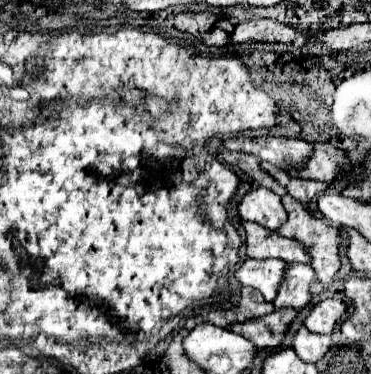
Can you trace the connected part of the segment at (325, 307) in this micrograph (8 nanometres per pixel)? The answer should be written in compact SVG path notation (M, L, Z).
M326 298L318 302L306 318L306 328L316 334L332 334L338 320L346 312L346 302L338 298Z

